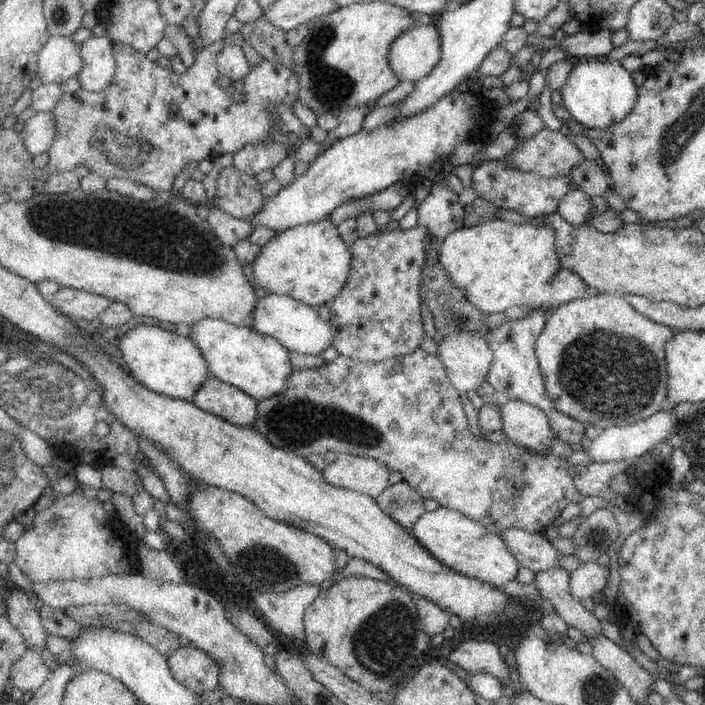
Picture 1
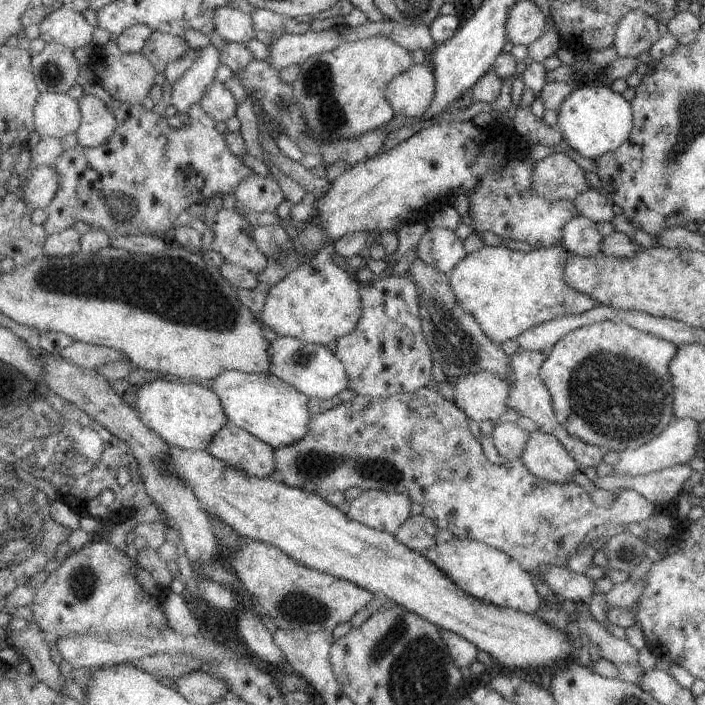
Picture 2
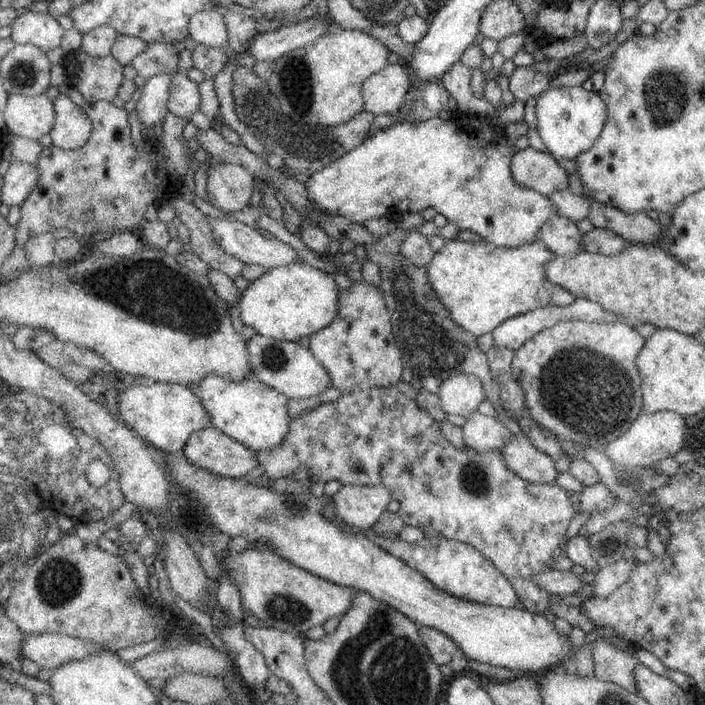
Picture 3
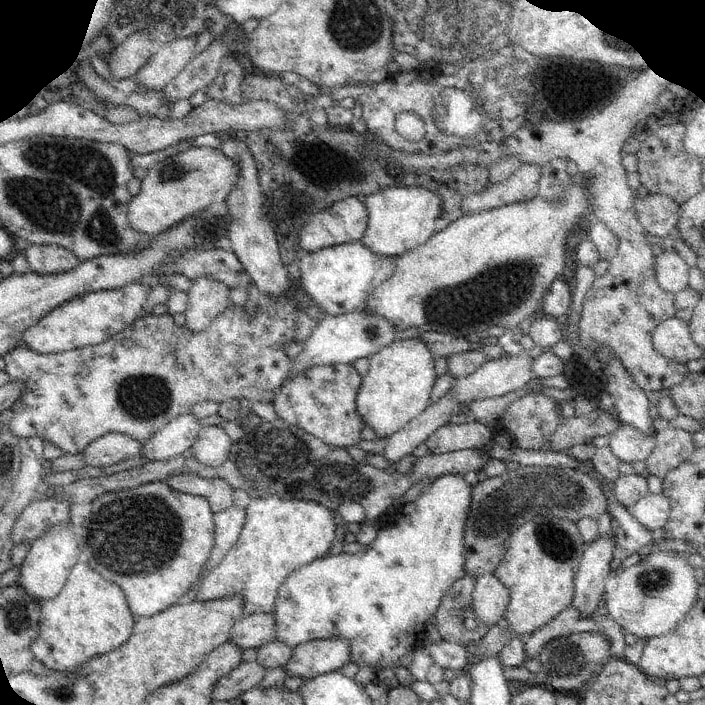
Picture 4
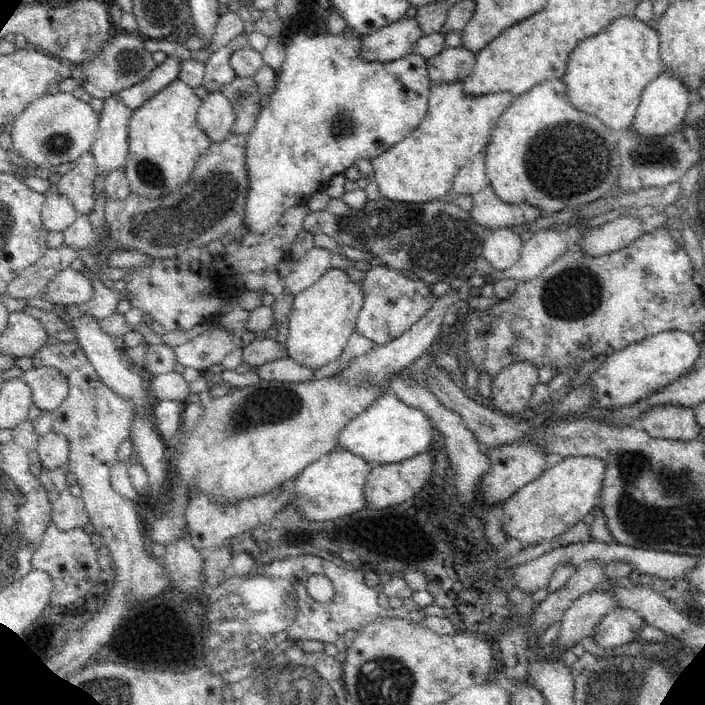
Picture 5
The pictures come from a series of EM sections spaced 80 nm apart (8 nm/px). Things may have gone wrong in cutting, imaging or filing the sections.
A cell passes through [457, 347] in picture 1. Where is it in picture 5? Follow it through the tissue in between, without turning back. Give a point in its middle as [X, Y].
[503, 247]

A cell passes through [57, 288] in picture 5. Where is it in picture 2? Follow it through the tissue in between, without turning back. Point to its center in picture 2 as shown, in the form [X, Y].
[219, 102]

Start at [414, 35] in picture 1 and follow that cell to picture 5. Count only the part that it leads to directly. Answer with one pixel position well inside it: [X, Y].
[217, 115]

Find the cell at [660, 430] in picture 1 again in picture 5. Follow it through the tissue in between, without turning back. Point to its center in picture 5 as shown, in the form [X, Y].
[664, 107]

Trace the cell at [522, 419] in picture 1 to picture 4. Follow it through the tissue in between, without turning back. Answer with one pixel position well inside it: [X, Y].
[105, 450]

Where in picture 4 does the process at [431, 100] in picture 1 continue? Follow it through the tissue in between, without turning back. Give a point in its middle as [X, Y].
[488, 701]

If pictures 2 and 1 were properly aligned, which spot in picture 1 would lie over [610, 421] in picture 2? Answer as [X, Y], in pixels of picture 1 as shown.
[598, 399]

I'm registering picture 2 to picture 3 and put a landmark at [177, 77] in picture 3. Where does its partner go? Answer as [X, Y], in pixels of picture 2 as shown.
[208, 78]

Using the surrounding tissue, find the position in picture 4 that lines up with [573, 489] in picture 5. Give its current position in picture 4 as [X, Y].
[153, 205]

